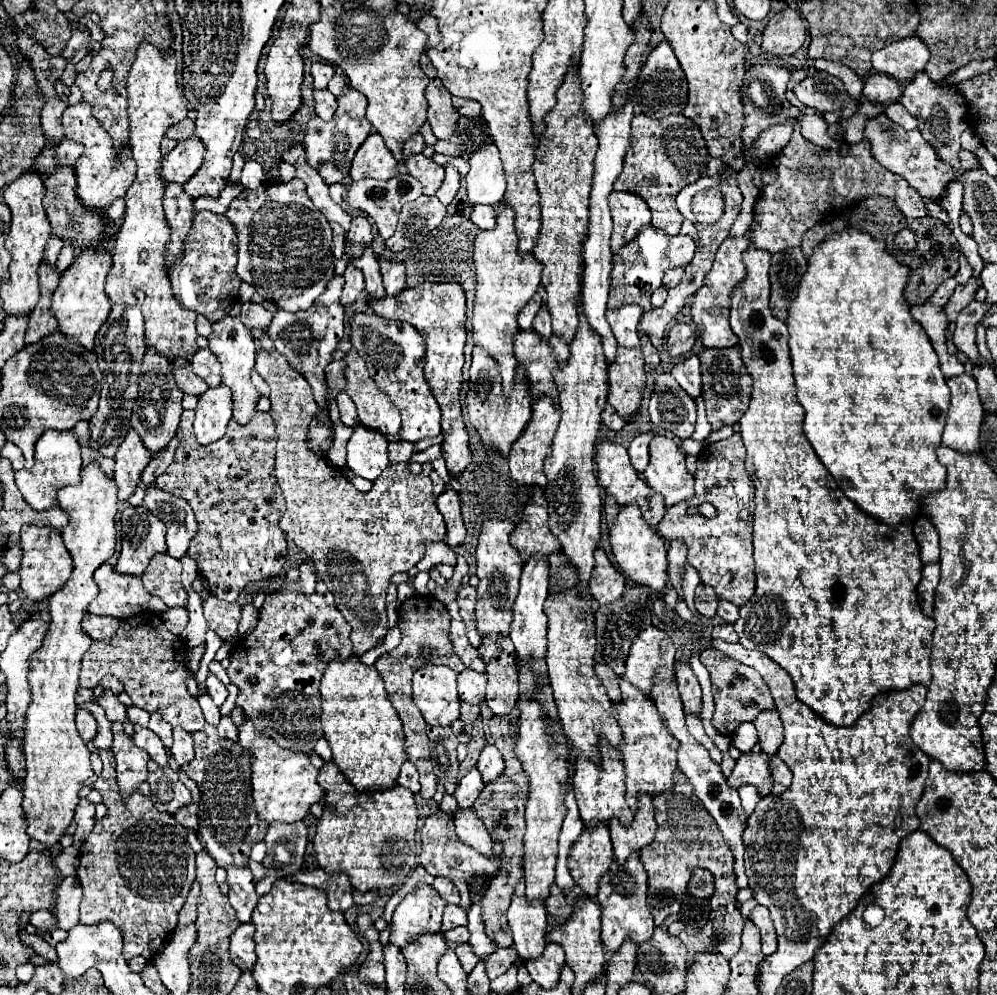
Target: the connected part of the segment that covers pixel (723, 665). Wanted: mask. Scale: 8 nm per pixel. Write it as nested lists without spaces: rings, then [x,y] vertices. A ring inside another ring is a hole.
[[[707,647],[701,651],[699,655],[701,663],[707,667],[709,675],[711,675],[711,683],[713,683],[713,695],[715,695],[715,715],[713,715],[713,725],[715,729],[721,733],[721,735],[727,735],[731,737],[733,731],[737,729],[739,723],[743,721],[755,721],[755,717],[767,709],[775,709],[775,703],[771,699],[771,693],[769,693],[769,687],[763,683],[761,675],[727,657],[723,651],[715,649],[715,647]]]

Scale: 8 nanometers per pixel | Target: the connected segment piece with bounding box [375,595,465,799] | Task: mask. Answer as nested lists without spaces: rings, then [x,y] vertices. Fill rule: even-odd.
[[[415,595],[413,599],[409,599],[401,605],[401,615],[399,615],[401,643],[399,643],[399,647],[393,649],[391,653],[379,657],[377,663],[375,663],[377,671],[383,677],[385,687],[389,691],[389,701],[397,709],[402,721],[403,731],[405,731],[405,753],[409,755],[407,761],[411,761],[417,768],[421,785],[419,795],[423,799],[431,799],[435,795],[437,779],[434,774],[433,763],[431,763],[429,738],[425,732],[426,723],[413,701],[411,677],[423,665],[449,665],[457,673],[461,673],[465,669],[465,665],[461,663],[461,659],[453,651],[453,643],[449,639],[449,623],[451,623],[449,613],[447,613],[447,609],[441,601],[437,601],[433,595]]]

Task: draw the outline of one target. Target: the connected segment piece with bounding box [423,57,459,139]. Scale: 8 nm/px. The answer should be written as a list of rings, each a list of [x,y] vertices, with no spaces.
[[[423,57],[423,71],[429,77],[429,87],[425,97],[429,101],[429,123],[437,139],[447,139],[453,135],[455,125],[459,121],[459,113],[451,105],[451,93],[443,87],[441,79],[435,75],[435,67],[431,61]]]

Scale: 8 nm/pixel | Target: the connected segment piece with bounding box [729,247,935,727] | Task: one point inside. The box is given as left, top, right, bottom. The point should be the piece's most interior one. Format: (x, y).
(835, 604)

